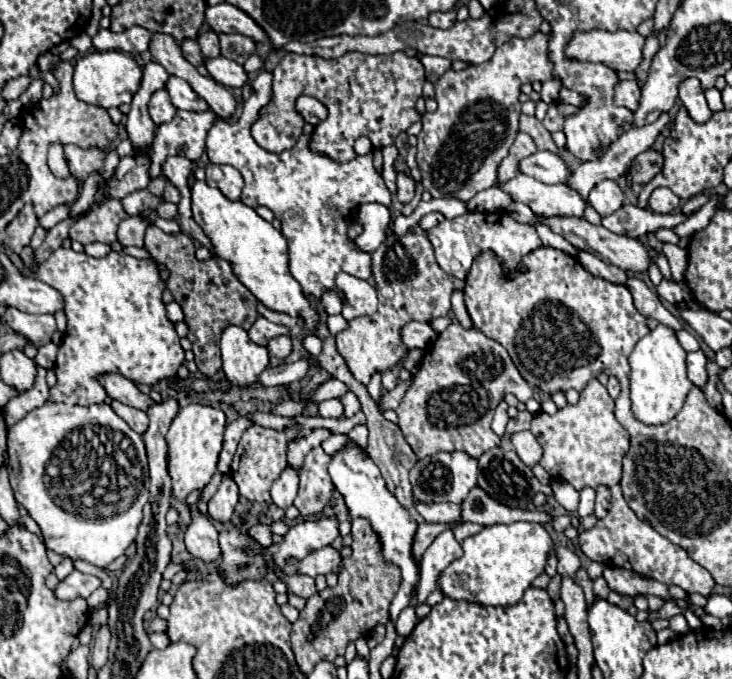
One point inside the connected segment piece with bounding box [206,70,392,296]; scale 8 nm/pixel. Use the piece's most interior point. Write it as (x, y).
(313, 196)

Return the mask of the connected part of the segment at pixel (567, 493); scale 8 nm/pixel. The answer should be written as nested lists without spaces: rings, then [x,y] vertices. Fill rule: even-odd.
[[[552,480],[550,482],[550,488],[554,492],[556,502],[562,504],[568,512],[574,512],[578,508],[578,498],[580,496],[578,496],[578,490],[572,484],[568,484],[564,480]]]

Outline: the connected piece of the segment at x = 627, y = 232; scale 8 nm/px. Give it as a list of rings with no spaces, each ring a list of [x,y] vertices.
[[[622,206],[612,216],[602,218],[602,226],[608,228],[610,232],[614,232],[614,234],[642,238],[642,236],[652,234],[652,232],[656,232],[660,228],[670,228],[672,230],[674,226],[682,224],[684,220],[688,220],[688,214],[684,214],[684,212],[660,216],[660,214],[654,214],[648,208]]]

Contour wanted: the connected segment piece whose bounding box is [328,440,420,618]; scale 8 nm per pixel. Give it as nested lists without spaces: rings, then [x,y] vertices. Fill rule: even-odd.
[[[348,440],[342,446],[342,450],[332,454],[328,474],[330,474],[336,490],[344,496],[350,518],[352,520],[356,520],[356,518],[370,520],[370,526],[376,532],[378,542],[382,546],[384,560],[388,564],[394,564],[400,568],[400,574],[402,574],[400,590],[394,596],[392,606],[390,606],[390,618],[396,618],[404,608],[412,606],[410,600],[412,600],[412,594],[414,594],[416,584],[420,580],[420,568],[418,568],[414,554],[412,554],[412,544],[414,544],[418,524],[412,520],[410,512],[396,500],[396,496],[386,488],[386,482],[384,482],[378,466],[370,460],[368,452],[364,448],[360,448],[354,440]]]

